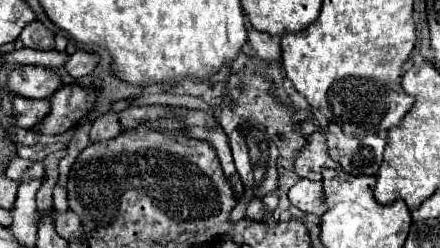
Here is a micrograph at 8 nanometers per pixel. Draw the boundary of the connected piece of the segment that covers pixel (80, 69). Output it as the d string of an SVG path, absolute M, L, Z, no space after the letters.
M76 51L74 55L70 55L70 59L66 61L66 73L74 79L80 79L84 75L90 75L94 65L96 65L96 57L86 53L86 51Z

